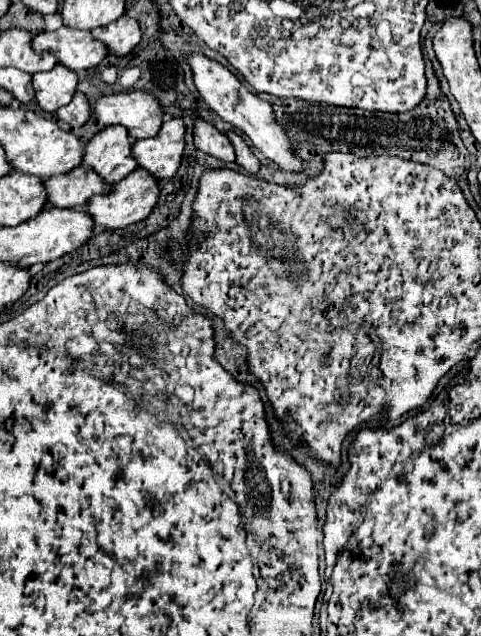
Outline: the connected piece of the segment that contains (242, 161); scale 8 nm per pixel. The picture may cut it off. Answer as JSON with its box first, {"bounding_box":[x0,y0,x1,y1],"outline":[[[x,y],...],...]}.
{"bounding_box":[226,132,260,174],"outline":[[[228,132],[226,136],[228,136],[228,140],[232,142],[232,146],[234,146],[234,150],[236,150],[236,164],[242,166],[248,174],[256,174],[256,172],[260,170],[260,160],[254,156],[252,148],[250,148],[250,146],[244,142],[244,138],[242,138],[240,134],[236,134],[236,132]]]}

